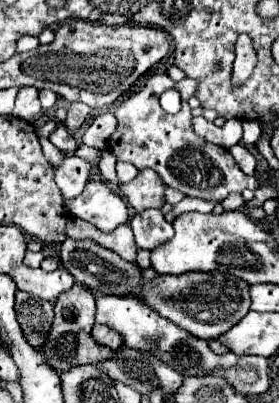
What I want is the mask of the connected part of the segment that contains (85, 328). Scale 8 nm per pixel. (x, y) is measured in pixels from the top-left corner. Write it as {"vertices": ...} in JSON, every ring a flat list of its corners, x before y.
{"vertices":[[74,284,70,290,66,290,62,296,58,296,56,304,54,304,54,322,52,322,52,330,46,338,46,344,38,348,38,352,46,358,46,364,52,366,58,372,70,370,74,366,84,366,84,364,102,364,110,358,114,358,114,352,110,348,102,348,98,346,92,336,90,330,94,326,94,290,90,290,88,286,82,284]]}

